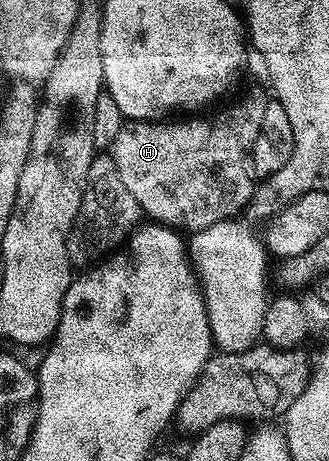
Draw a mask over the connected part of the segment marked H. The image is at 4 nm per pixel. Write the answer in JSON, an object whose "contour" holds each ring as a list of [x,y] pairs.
{"contour":[[[252,91],[249,95],[241,97],[237,103],[229,105],[225,111],[220,111],[217,115],[208,115],[205,119],[196,119],[200,117],[180,117],[177,123],[168,123],[172,121],[128,121],[125,122],[123,129],[118,133],[118,137],[114,137],[110,148],[110,154],[114,165],[118,165],[118,177],[122,177],[122,185],[126,185],[126,189],[130,189],[130,194],[133,195],[134,201],[138,201],[141,212],[145,216],[148,215],[149,220],[155,221],[157,224],[179,229],[184,233],[201,231],[215,223],[221,223],[227,219],[235,219],[241,213],[240,210],[244,206],[251,204],[254,199],[254,172],[252,169],[252,150],[254,149],[254,141],[258,138],[258,129],[262,129],[262,117],[266,113],[266,105],[268,104],[269,96],[263,95],[260,91]]]}

